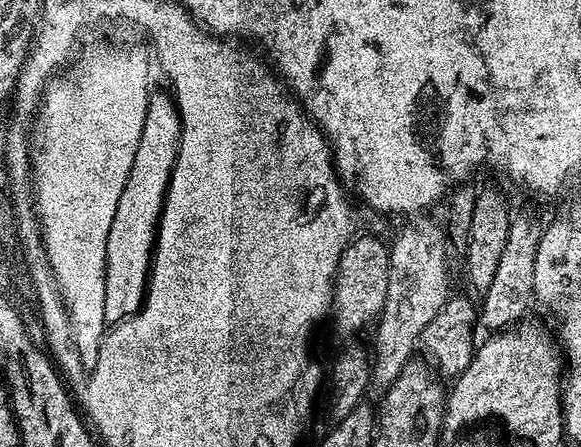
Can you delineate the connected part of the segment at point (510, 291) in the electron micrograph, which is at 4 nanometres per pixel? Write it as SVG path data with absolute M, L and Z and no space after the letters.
M515 213L510 219L510 231L508 232L508 244L504 244L504 253L500 255L500 264L496 264L496 277L492 280L492 284L484 291L484 298L482 306L480 304L480 326L488 330L486 332L501 332L504 330L511 329L518 325L519 322L523 321L527 317L526 309L532 306L534 302L534 285L536 284L536 248L540 244L542 239L542 231L544 229L544 222L541 222L534 214L518 214Z

